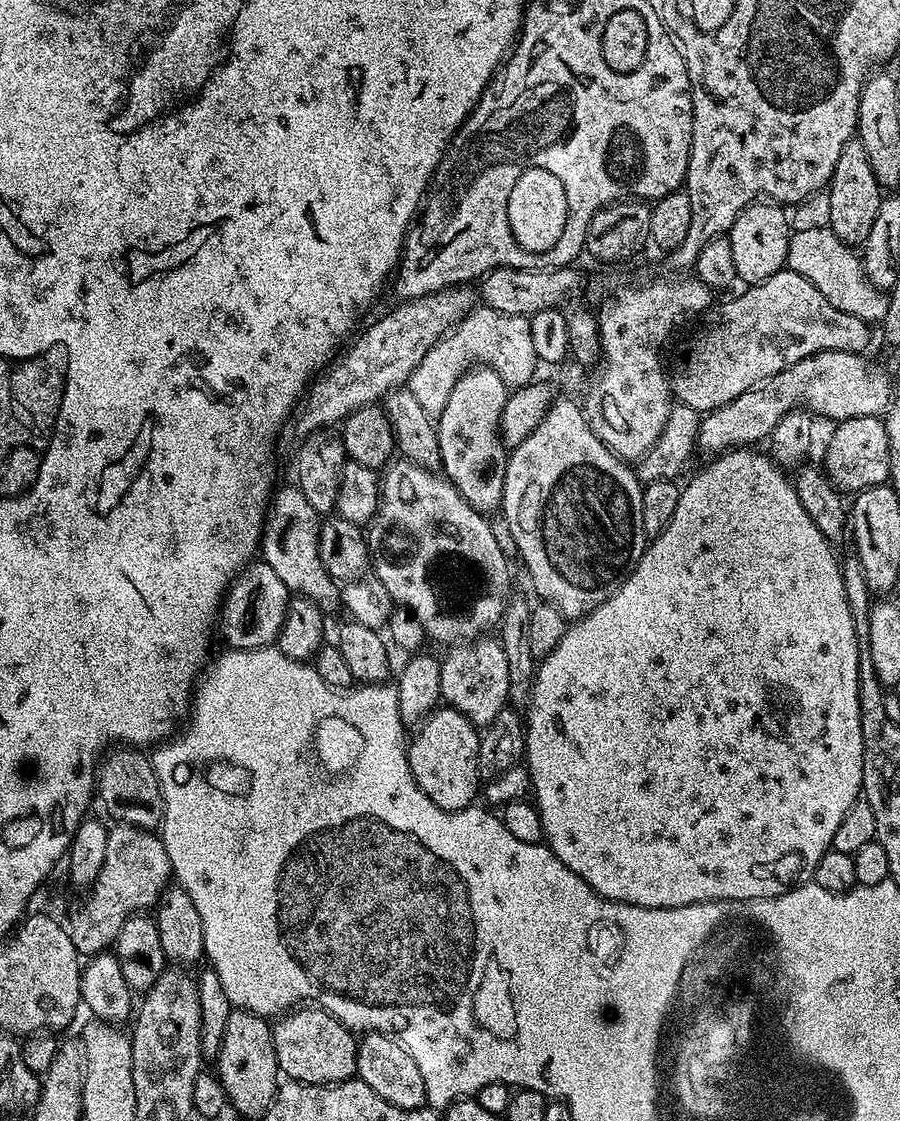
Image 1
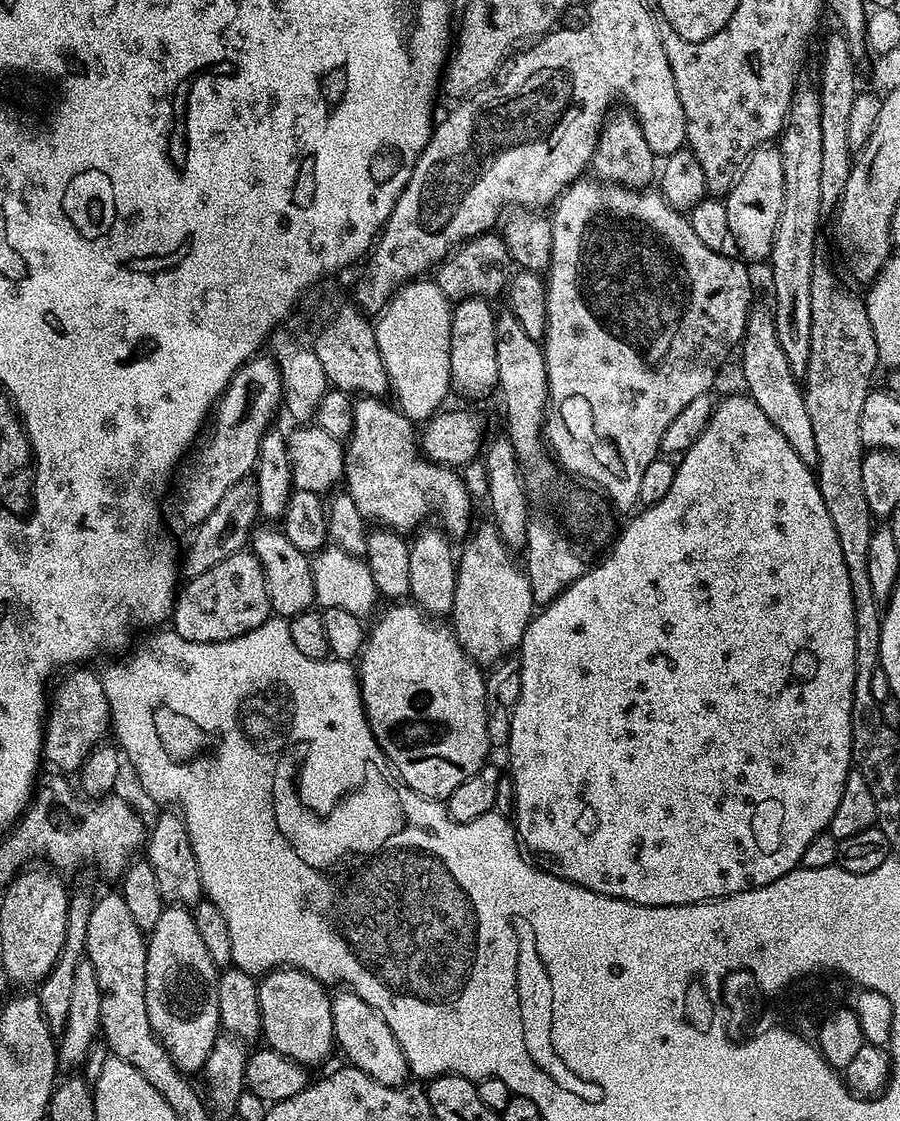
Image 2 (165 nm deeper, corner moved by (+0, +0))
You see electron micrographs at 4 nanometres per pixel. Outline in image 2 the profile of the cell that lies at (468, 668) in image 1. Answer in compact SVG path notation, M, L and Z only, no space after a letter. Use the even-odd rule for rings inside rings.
M492 522L477 523L467 537L464 549L459 549L456 566L456 585L454 586L454 606L450 613L450 627L456 633L456 640L462 650L475 664L491 666L507 660L519 649L522 638L528 629L528 623L534 615L532 587L528 574L518 563L507 545L504 544L496 526Z

